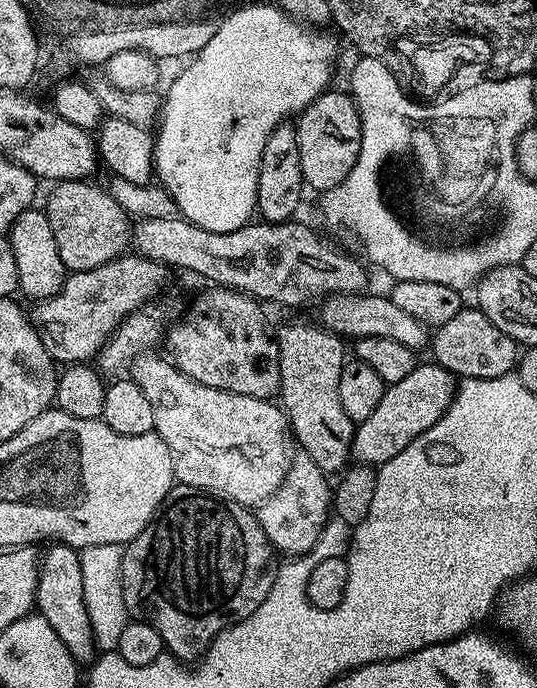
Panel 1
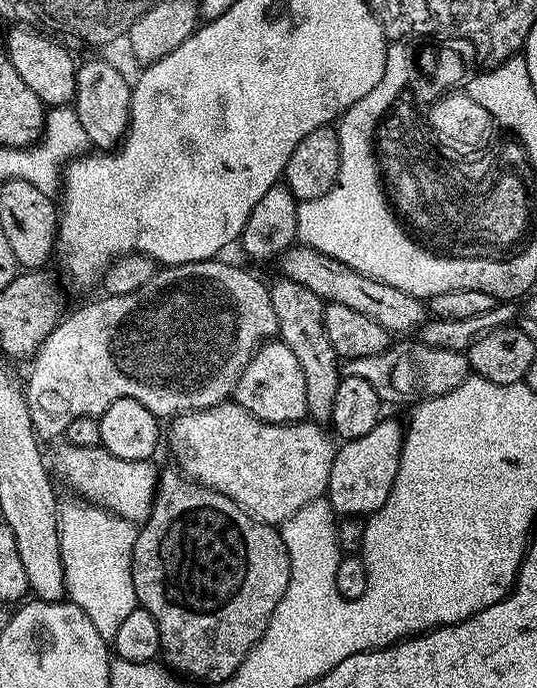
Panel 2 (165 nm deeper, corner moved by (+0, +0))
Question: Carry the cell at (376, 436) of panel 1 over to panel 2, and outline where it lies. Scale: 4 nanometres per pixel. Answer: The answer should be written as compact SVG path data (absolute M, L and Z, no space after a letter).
M382 418L372 430L362 434L360 438L343 441L335 449L332 465L330 466L330 478L328 479L328 491L326 497L333 513L340 518L367 518L373 512L377 512L386 502L390 490L394 486L394 478L398 478L398 466L402 458L402 446L406 428L403 423L396 420Z

